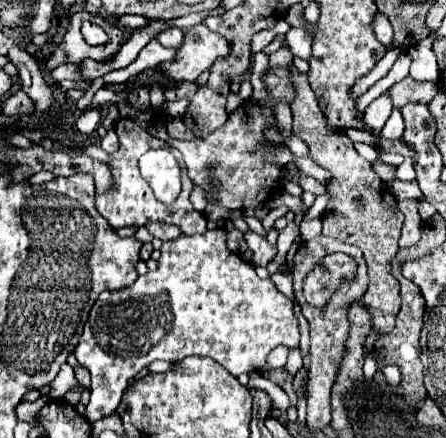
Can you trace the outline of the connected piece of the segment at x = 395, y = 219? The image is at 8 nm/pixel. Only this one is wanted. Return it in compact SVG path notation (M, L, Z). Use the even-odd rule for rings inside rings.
M282 47L276 53L268 55L268 61L270 61L270 67L284 67L290 71L290 81L296 91L290 105L294 115L294 135L308 145L310 157L320 167L324 167L334 175L332 185L328 185L328 193L332 195L332 199L326 211L322 213L322 223L324 223L322 235L334 237L348 245L356 245L364 253L370 285L368 285L368 291L362 295L362 301L372 313L372 319L374 319L372 327L380 329L380 335L386 335L388 331L392 331L396 315L400 311L400 285L390 275L390 261L398 251L398 239L400 239L404 215L400 213L398 203L394 201L394 195L390 193L388 185L384 185L378 179L378 175L372 171L372 163L368 163L354 151L354 145L348 139L348 135L344 131L328 131L328 127L324 127L324 115L320 115L320 107L316 103L316 97L312 95L306 75L294 67L292 53ZM356 199L360 199L362 205L356 205Z

